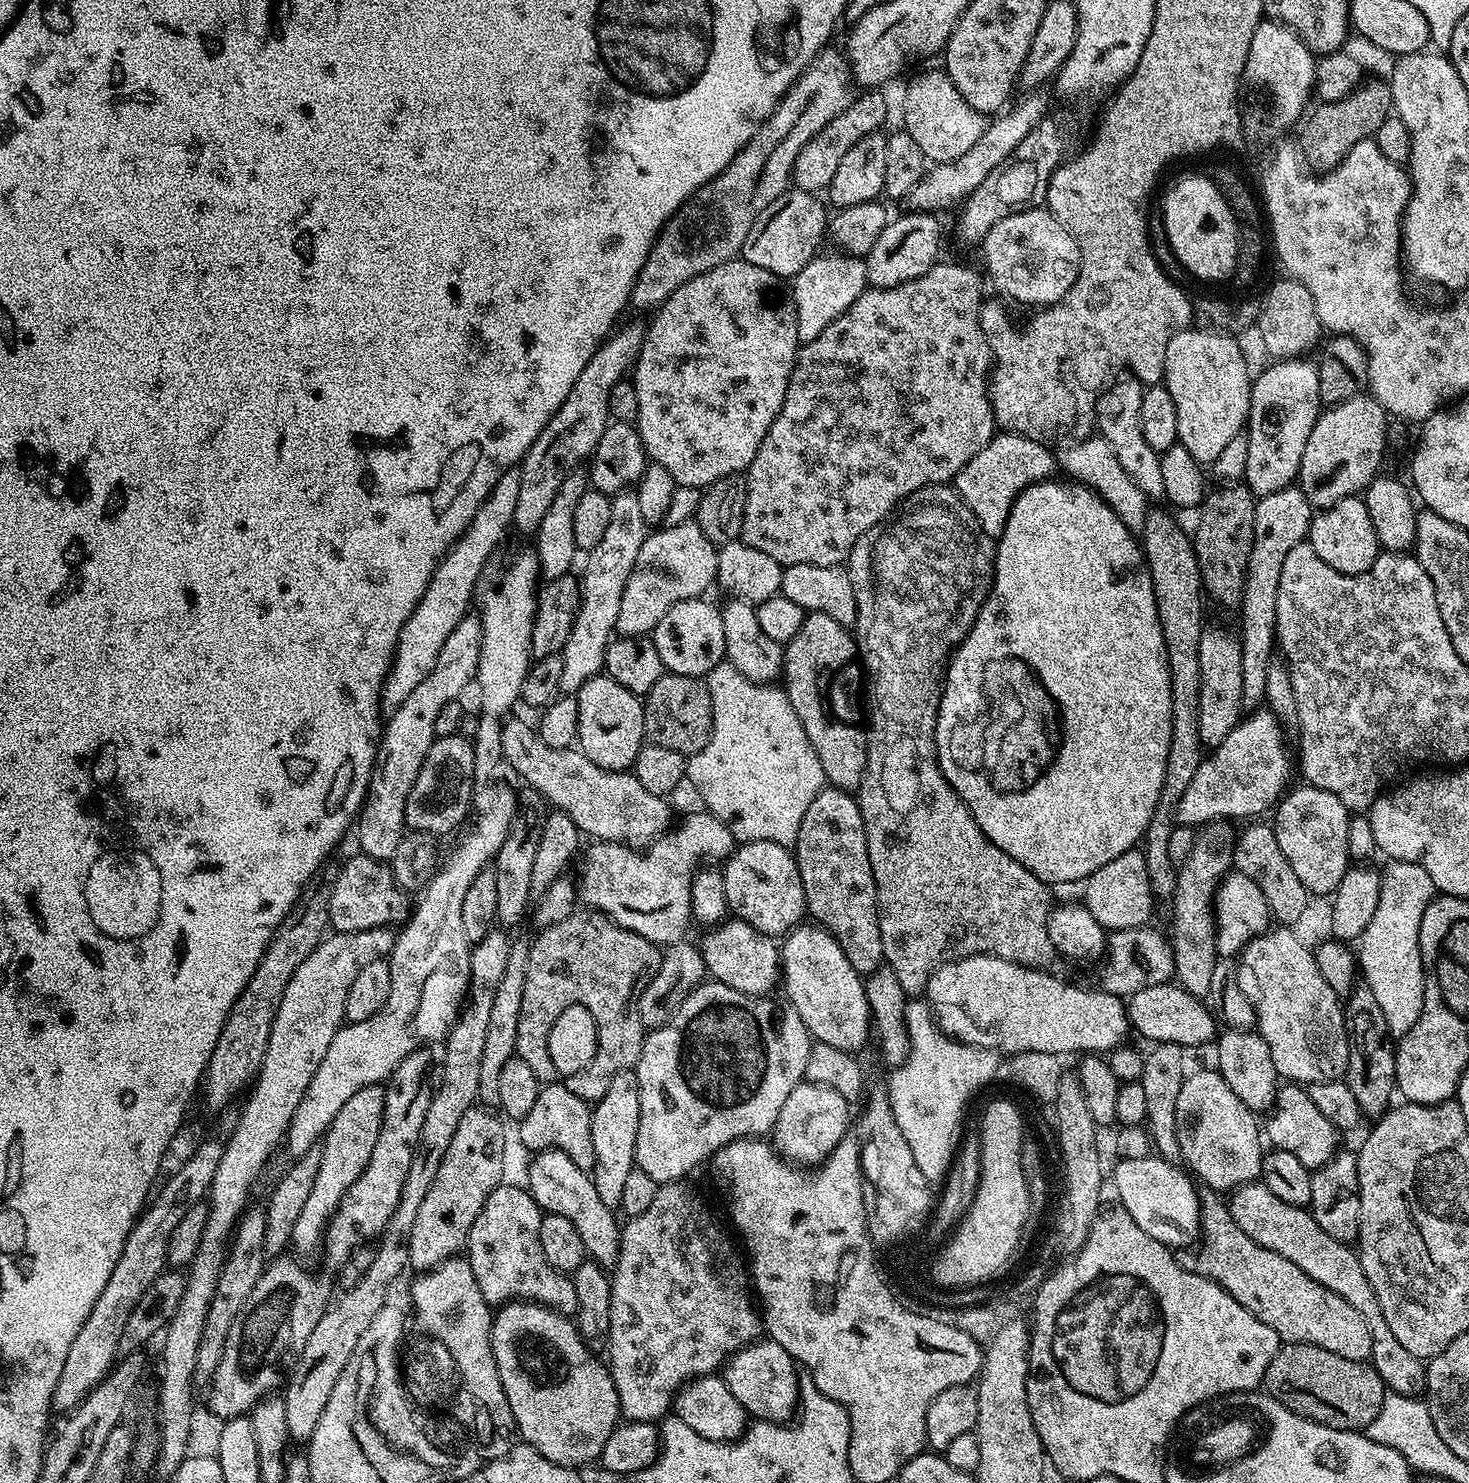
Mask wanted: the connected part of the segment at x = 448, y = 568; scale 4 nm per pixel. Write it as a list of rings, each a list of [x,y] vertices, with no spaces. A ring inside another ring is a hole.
[[[511,468],[494,486],[494,490],[486,498],[486,502],[474,514],[464,535],[452,545],[434,570],[418,606],[410,614],[410,618],[402,626],[396,650],[392,653],[392,669],[384,681],[382,704],[391,710],[406,702],[406,698],[422,683],[422,678],[434,670],[434,662],[438,659],[438,650],[450,638],[450,630],[458,626],[464,617],[469,615],[468,603],[473,603],[476,583],[484,572],[484,563],[492,556],[496,543],[504,536],[507,528],[513,527],[514,506],[518,506],[518,486],[521,469]]]

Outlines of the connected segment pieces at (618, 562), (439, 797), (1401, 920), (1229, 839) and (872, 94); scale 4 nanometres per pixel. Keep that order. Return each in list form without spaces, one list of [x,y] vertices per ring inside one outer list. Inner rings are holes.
[[[625,490],[611,497],[606,535],[587,553],[588,561],[584,564],[584,576],[580,580],[580,609],[574,618],[570,638],[566,638],[566,646],[558,654],[562,658],[561,693],[575,694],[590,678],[604,672],[606,650],[616,632],[622,590],[626,590],[630,570],[634,570],[638,550],[649,531],[650,525],[642,518],[635,491]]]
[[[464,734],[441,736],[430,746],[430,754],[426,754],[426,762],[422,762],[422,770],[418,770],[418,778],[414,778],[414,786],[410,790],[410,798],[406,798],[405,825],[414,832],[428,832],[434,837],[443,838],[452,832],[468,816],[468,807],[472,804],[472,792],[476,788],[474,782],[474,750],[472,740]]]
[[[1388,860],[1380,872],[1380,893],[1374,918],[1358,941],[1358,968],[1362,980],[1381,999],[1383,1017],[1393,1037],[1407,1034],[1423,1014],[1424,963],[1420,957],[1422,914],[1434,898],[1430,874],[1417,864]],[[1387,996],[1416,996],[1414,1000],[1388,1000]]]
[[[1211,820],[1203,825],[1194,838],[1194,850],[1190,850],[1190,858],[1186,858],[1186,862],[1179,865],[1176,890],[1170,897],[1172,903],[1170,943],[1176,967],[1174,980],[1190,994],[1201,998],[1207,997],[1218,959],[1214,911],[1216,889],[1224,881],[1224,877],[1233,871],[1232,855],[1236,849],[1237,839],[1237,829],[1227,820]]]
[[[880,90],[861,91],[852,104],[846,106],[832,122],[827,123],[822,130],[814,134],[810,142],[802,147],[794,164],[791,183],[795,187],[813,194],[820,194],[828,189],[846,153],[862,138],[885,127],[883,124],[888,120],[888,100],[882,93],[883,91]]]

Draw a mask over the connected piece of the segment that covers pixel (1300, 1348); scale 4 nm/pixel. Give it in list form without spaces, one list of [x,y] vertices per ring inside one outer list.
[[[1281,1343],[1264,1375],[1263,1391],[1294,1414],[1334,1430],[1366,1430],[1382,1410],[1386,1389],[1378,1370],[1371,1363],[1342,1358],[1322,1346]]]

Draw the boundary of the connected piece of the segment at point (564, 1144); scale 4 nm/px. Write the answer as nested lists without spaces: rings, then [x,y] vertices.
[[[548,1082],[543,1085],[535,1100],[534,1106],[530,1109],[530,1114],[526,1114],[526,1118],[518,1121],[520,1128],[520,1144],[524,1148],[529,1148],[529,1153],[548,1152],[553,1148],[562,1154],[566,1154],[566,1158],[570,1158],[570,1162],[574,1162],[574,1166],[578,1166],[584,1172],[591,1173],[592,1167],[596,1159],[594,1158],[594,1137],[590,1134],[590,1122],[592,1121],[592,1108],[589,1101],[578,1098],[578,1094],[574,1094],[574,1090],[570,1090],[567,1083],[564,1082]]]

